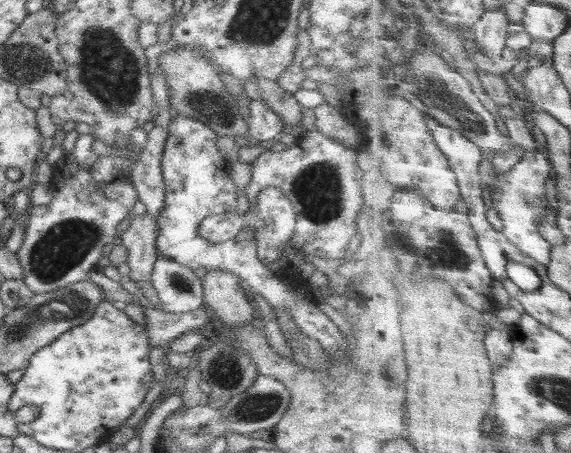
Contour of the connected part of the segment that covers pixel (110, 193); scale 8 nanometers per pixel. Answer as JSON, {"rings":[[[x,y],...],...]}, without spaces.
{"rings":[[[80,134],[71,152],[56,157],[51,202],[48,205],[31,205],[26,212],[26,234],[17,252],[17,259],[24,273],[23,281],[34,294],[51,293],[67,284],[89,280],[88,271],[96,268],[97,262],[110,248],[120,244],[120,231],[139,200],[131,172],[140,158],[140,148],[129,148],[118,155],[100,157],[94,153],[93,141],[92,134]]]}

